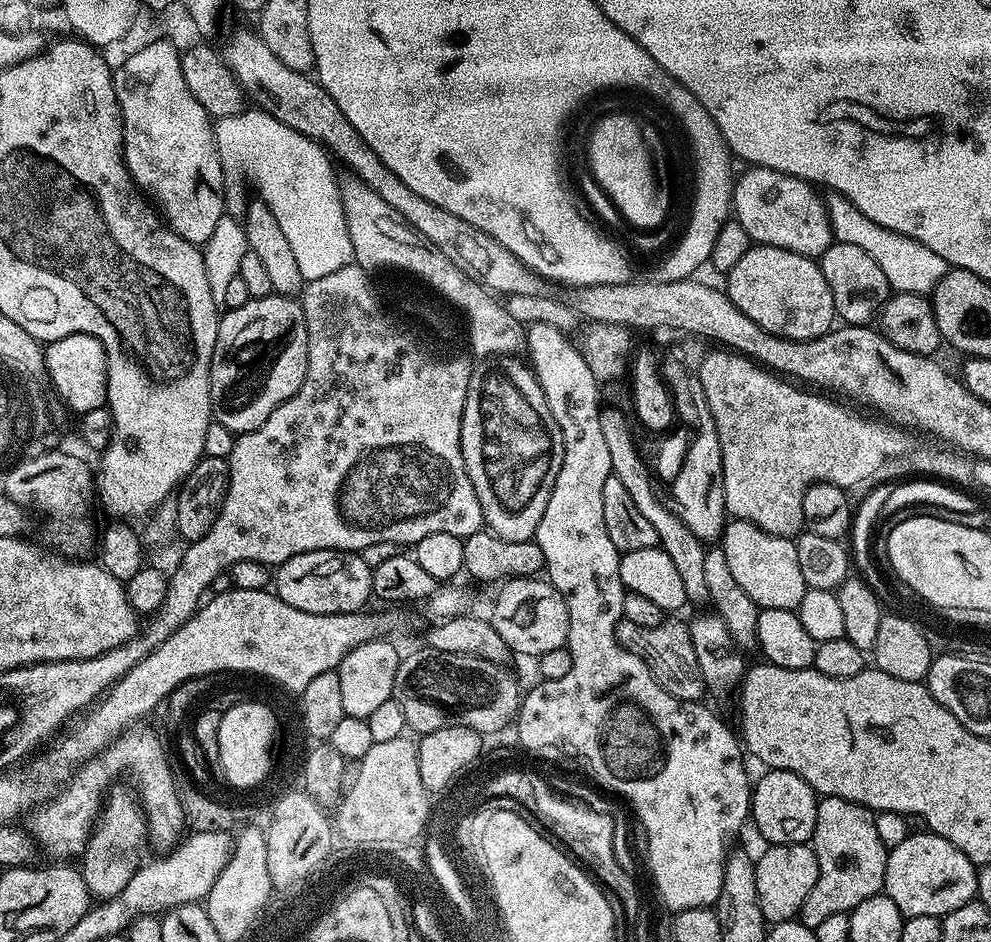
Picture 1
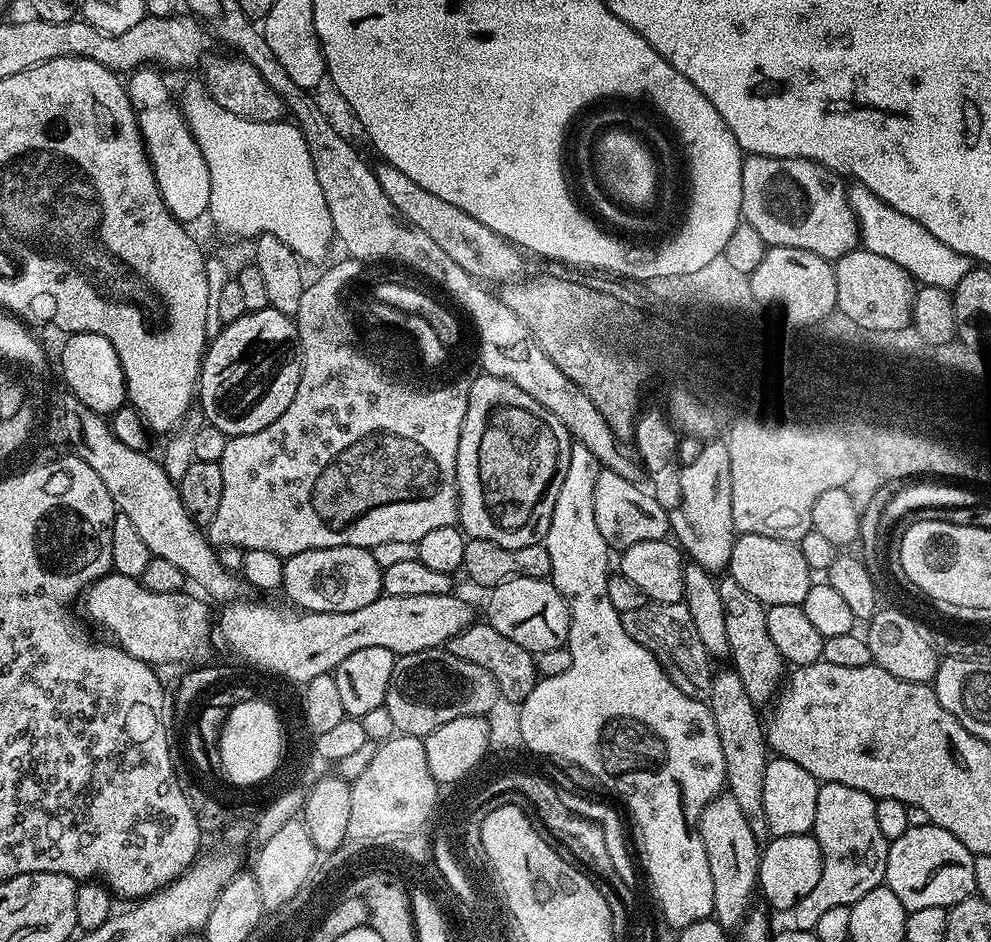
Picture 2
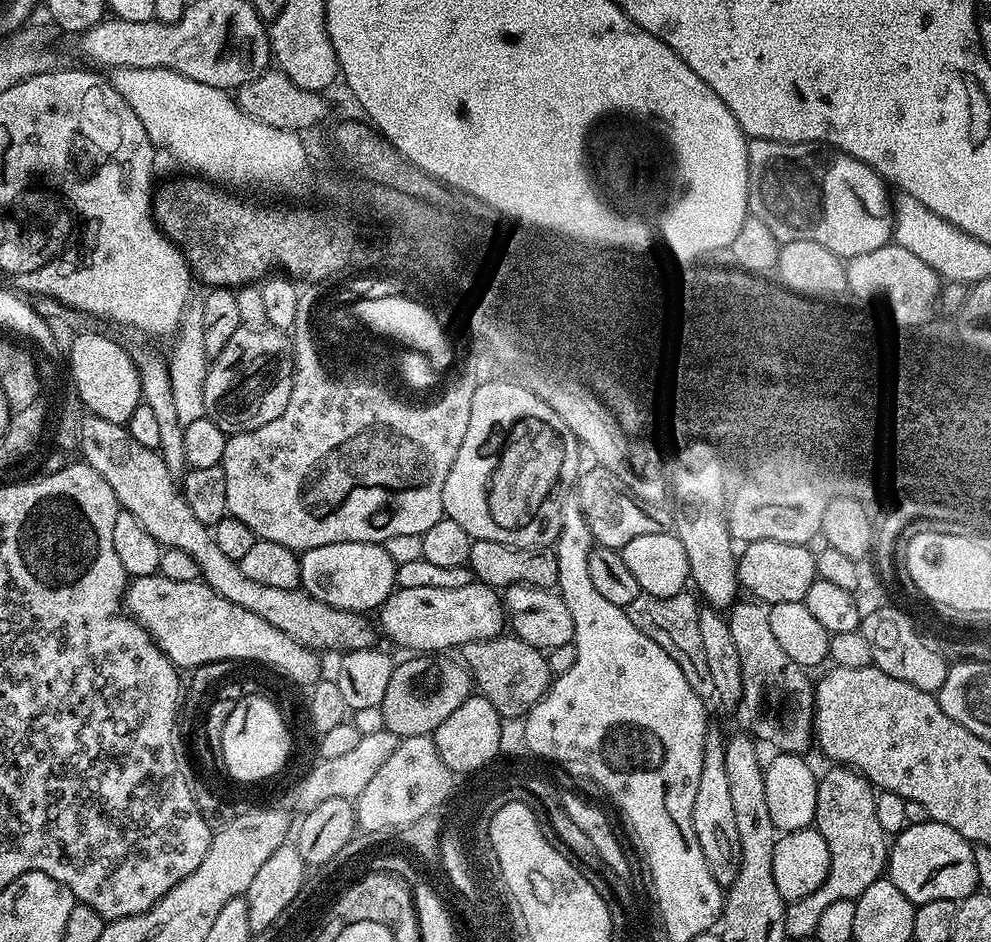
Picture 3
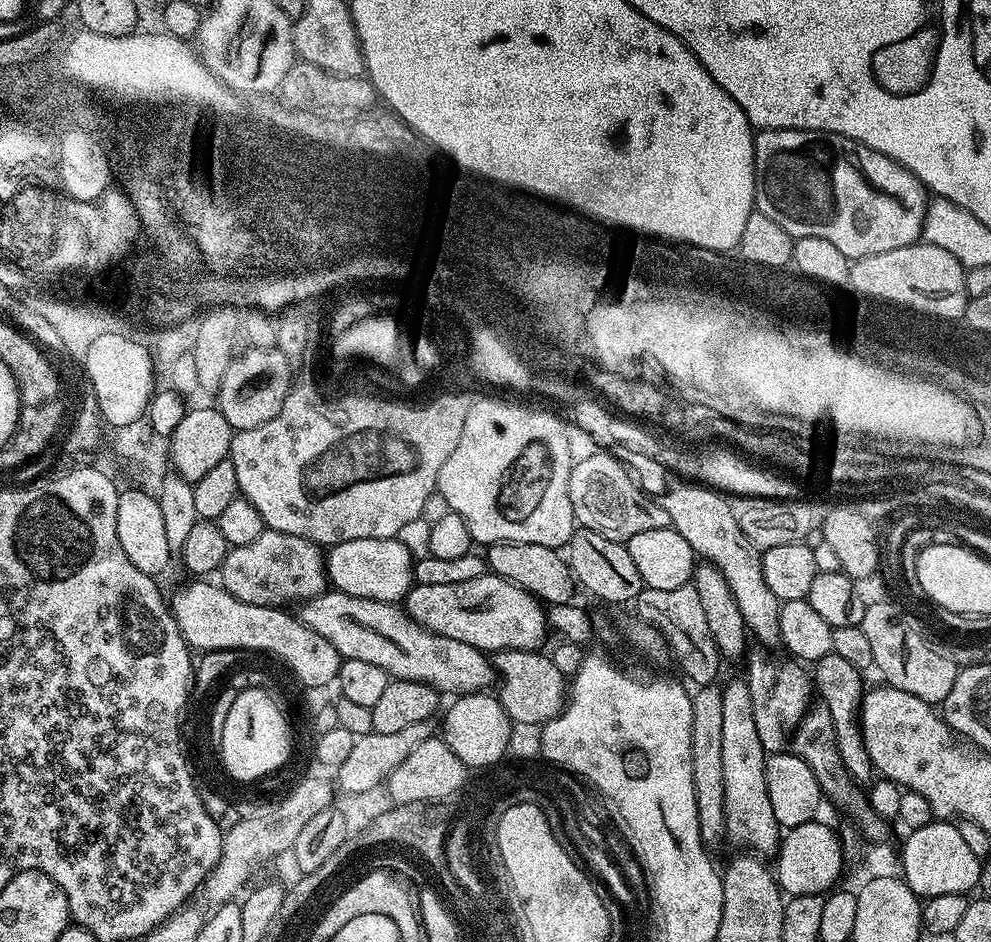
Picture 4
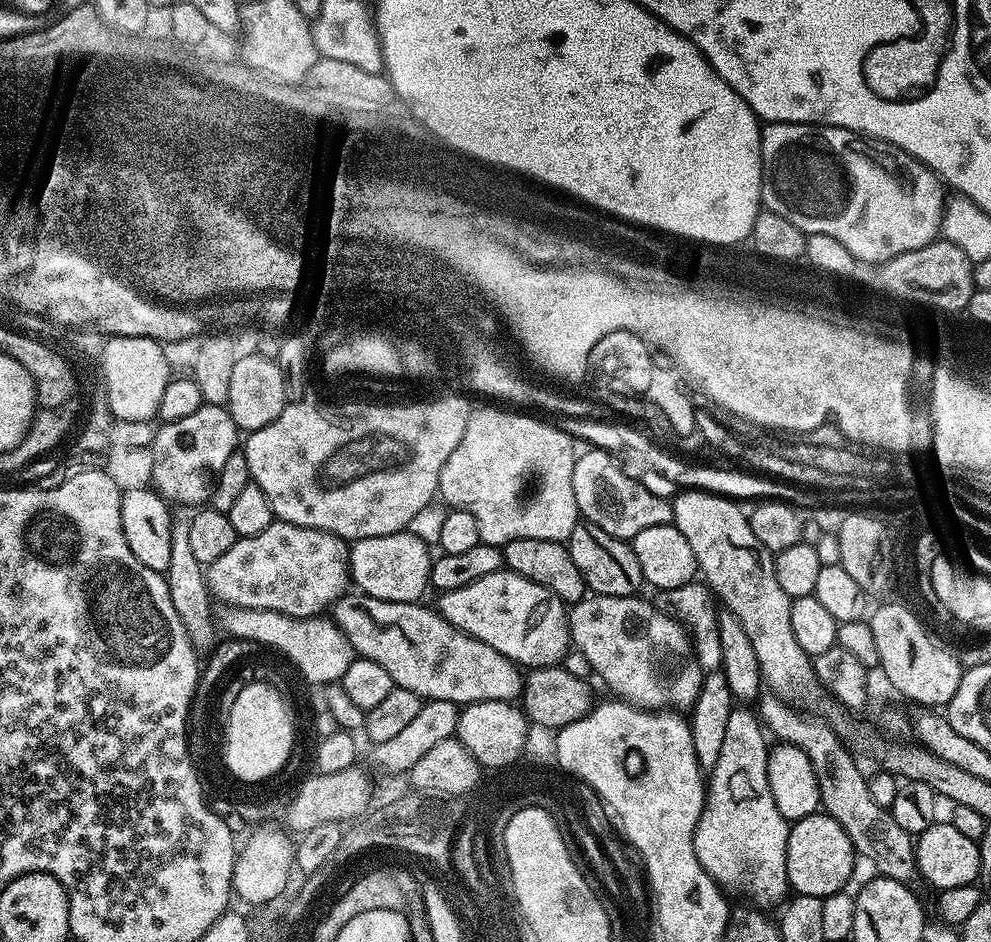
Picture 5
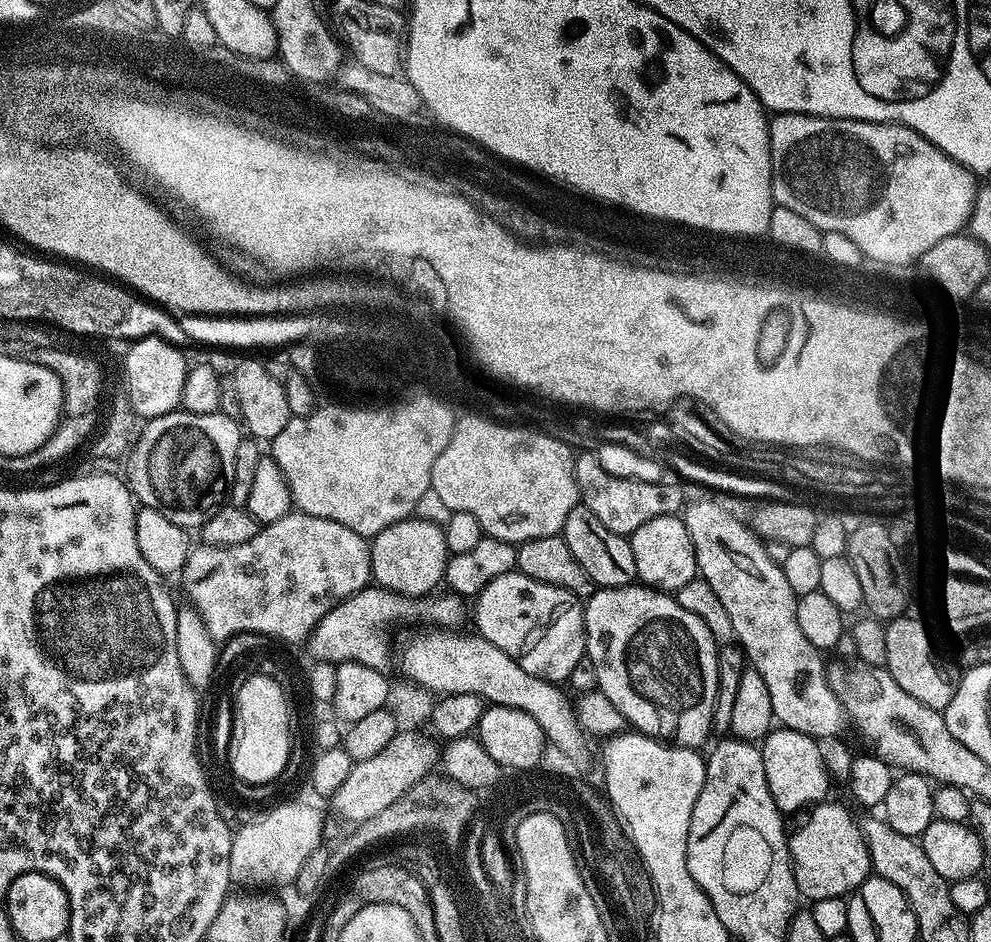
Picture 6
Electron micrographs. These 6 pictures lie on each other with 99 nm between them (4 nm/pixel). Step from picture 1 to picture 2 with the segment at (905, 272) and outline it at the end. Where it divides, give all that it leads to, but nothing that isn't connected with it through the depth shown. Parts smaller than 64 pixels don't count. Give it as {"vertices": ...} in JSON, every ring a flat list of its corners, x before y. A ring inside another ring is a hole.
{"vertices":[[852,182,847,185,848,204,856,215,859,243,867,252,882,254,882,258,890,258,890,262,907,272,913,281,926,287,942,287,953,289,966,278,966,274,974,267,967,256,950,250,944,242,938,242,926,226,922,226,914,218,906,218,898,210,894,210,886,202,882,202,866,186]]}

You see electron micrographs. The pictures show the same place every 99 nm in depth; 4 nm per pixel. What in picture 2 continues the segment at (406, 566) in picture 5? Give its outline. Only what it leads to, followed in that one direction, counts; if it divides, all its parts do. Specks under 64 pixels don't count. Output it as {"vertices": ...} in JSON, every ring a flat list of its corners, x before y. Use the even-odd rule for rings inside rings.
{"vertices":[[358,546,315,548,294,554,284,560,282,592,293,600,295,607,309,612,349,612,370,606,382,594,384,573,374,562,374,554]]}

